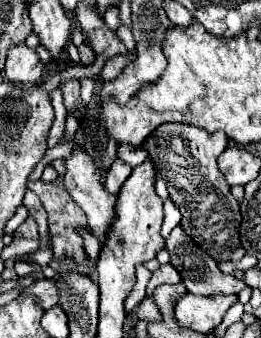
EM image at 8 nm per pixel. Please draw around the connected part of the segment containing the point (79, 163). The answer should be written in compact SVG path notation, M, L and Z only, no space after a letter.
M75 142L71 154L69 154L67 158L63 158L63 160L65 160L65 168L67 168L67 172L65 172L65 176L63 176L65 188L67 188L69 196L71 196L71 200L73 200L77 206L81 206L81 210L85 212L87 224L89 224L89 228L91 228L91 234L95 234L95 236L99 238L99 242L103 244L103 242L105 242L105 232L107 232L109 220L113 220L115 196L109 194L109 192L103 188L99 168L95 166L93 158L91 158L81 146L77 146L77 142Z

